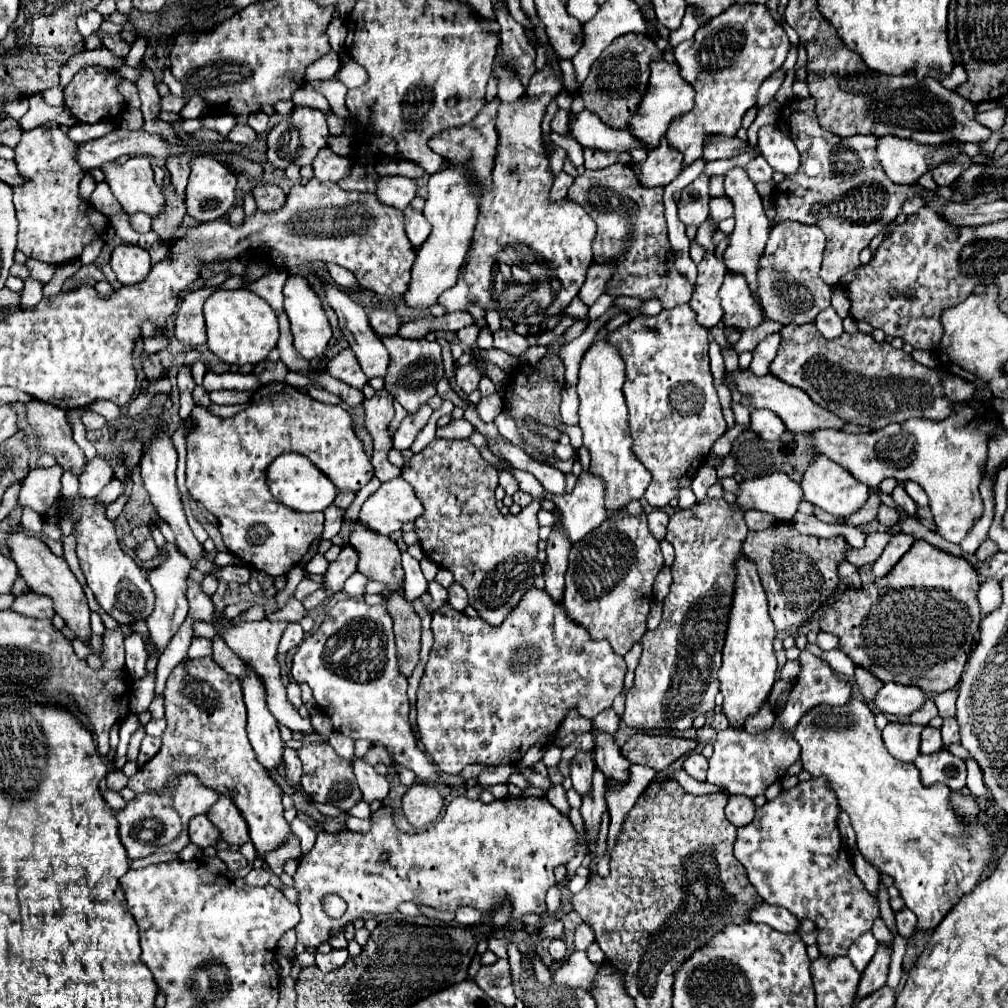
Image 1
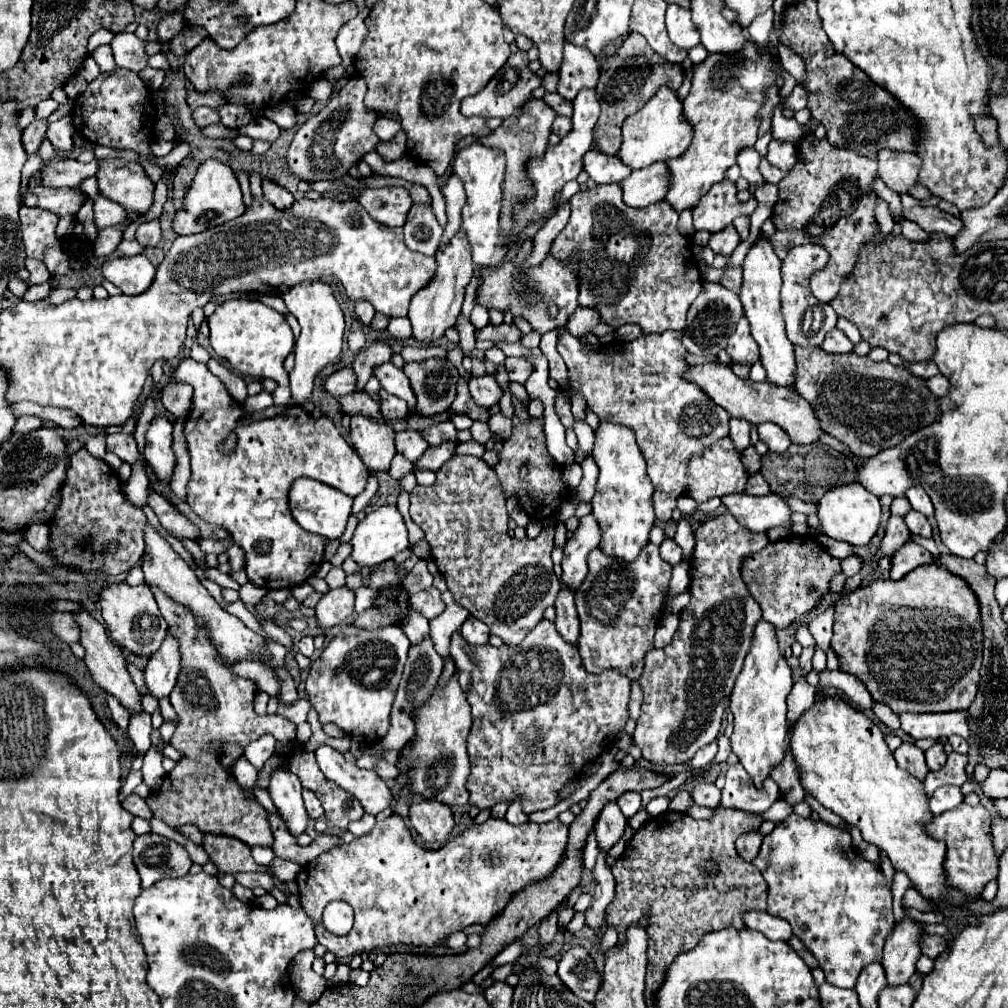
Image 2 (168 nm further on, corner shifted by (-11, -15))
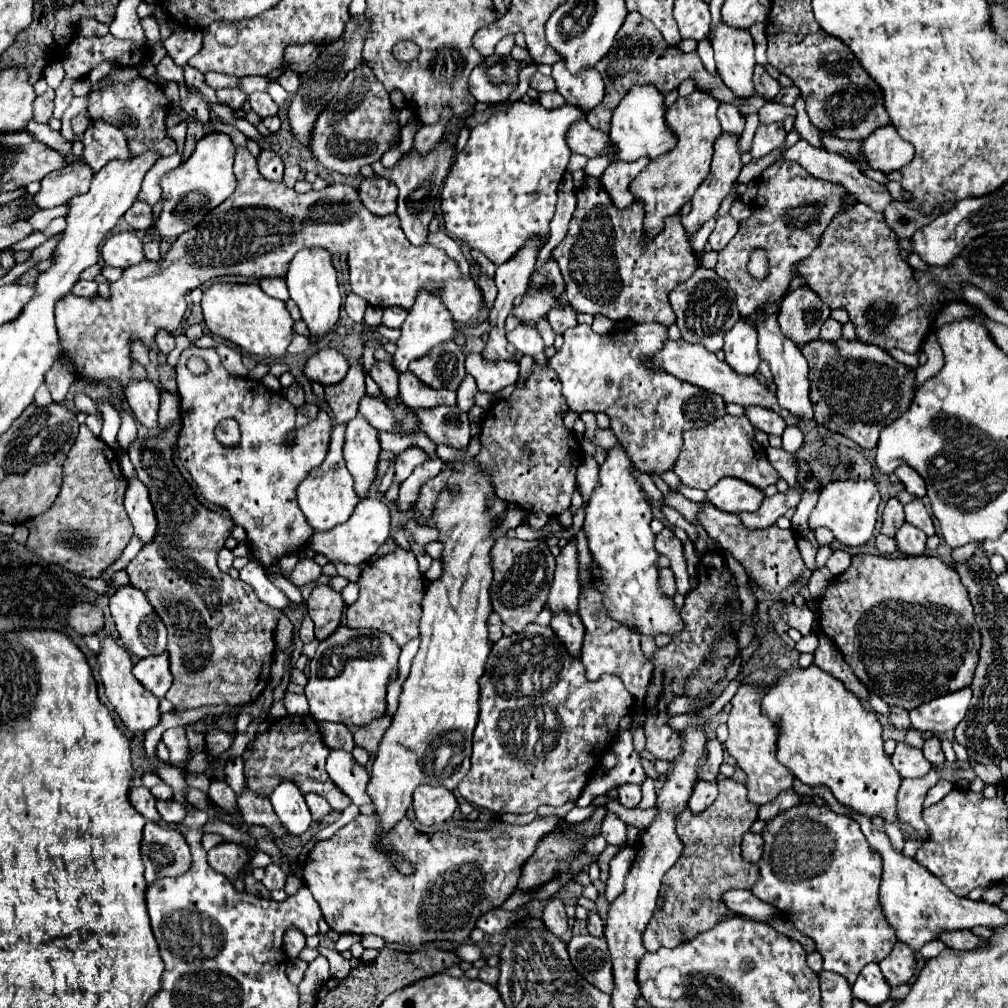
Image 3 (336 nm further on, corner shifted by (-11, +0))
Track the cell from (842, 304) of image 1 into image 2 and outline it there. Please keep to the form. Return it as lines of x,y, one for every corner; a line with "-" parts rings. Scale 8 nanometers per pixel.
840,319
838,325
836,325
836,329
840,329
854,345
860,341
860,333
858,333
858,329
854,327
854,323
850,323
850,321
846,321
846,319

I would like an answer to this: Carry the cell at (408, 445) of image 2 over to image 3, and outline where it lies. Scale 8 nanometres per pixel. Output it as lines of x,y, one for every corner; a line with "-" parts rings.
364,396
362,402
360,402
360,410
358,412
362,412
362,416
366,416
366,420
370,420
370,424
374,424
374,428
378,428
378,430
404,432
404,424
378,398

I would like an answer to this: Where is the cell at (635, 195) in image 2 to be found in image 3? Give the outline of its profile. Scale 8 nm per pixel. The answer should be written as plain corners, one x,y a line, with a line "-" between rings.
642,156
634,162
622,162
622,160
612,162
602,174
600,182
606,188
606,192
610,192
610,198
614,198
614,204
618,204
618,208
634,200
634,194
630,192
630,182
638,176
640,170
646,168
648,162
650,162
648,156

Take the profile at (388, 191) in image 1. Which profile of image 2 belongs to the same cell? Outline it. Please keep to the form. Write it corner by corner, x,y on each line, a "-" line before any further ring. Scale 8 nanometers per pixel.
404,187
366,189
360,193
358,201
374,221
384,223
386,227
402,227
412,207
410,193

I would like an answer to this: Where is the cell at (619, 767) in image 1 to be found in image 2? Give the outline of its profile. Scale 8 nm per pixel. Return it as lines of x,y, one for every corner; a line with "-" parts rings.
634,791
626,793
618,799
618,807
620,807
622,815
626,815
626,819
630,819
640,809
640,805
642,805
642,797
640,797
640,793
634,793

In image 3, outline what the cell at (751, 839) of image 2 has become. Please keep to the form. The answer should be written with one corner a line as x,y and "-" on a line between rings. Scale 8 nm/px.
746,832
742,838
742,856
750,862
758,862
762,856
762,846
764,846
764,840
760,834

